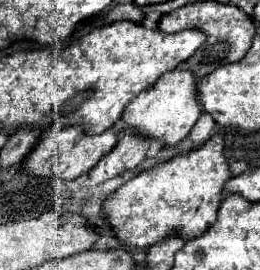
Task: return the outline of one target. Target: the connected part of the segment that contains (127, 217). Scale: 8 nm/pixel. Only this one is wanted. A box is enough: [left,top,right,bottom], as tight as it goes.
[102,135,232,249]

